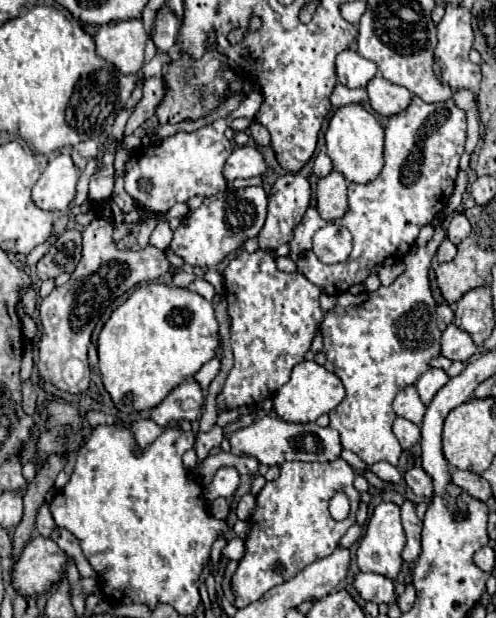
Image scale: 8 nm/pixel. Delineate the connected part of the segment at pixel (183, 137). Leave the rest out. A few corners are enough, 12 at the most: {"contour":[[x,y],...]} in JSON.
{"contour":[[252,90],[228,116],[142,146],[124,190],[154,212],[226,190],[228,122],[256,116]]}

